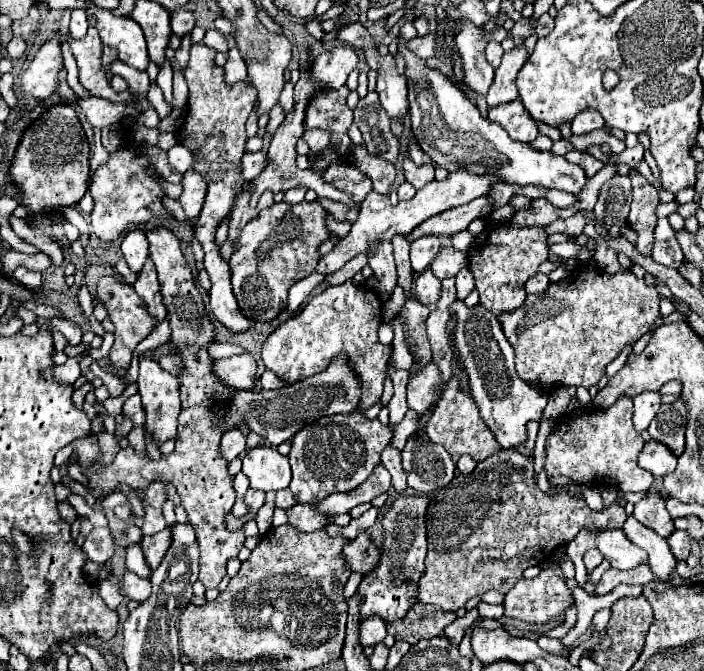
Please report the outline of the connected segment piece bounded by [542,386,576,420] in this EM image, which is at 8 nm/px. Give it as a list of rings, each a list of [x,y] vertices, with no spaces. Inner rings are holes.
[[[561,386],[553,394],[553,404],[547,404],[542,418],[550,420],[565,414],[572,396],[576,394],[575,386]]]

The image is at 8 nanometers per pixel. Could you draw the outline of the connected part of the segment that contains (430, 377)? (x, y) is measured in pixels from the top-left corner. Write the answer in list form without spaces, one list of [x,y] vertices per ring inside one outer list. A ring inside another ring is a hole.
[[[430,360],[420,374],[416,374],[408,382],[408,408],[418,412],[418,416],[424,416],[430,412],[444,394],[444,380],[440,376],[440,370],[434,360]]]

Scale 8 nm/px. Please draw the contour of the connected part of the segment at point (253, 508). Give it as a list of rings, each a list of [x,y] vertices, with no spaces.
[[[248,490],[244,494],[244,498],[242,498],[246,502],[246,506],[248,506],[248,514],[256,514],[262,508],[264,498],[266,498],[264,492],[260,492],[260,490]]]

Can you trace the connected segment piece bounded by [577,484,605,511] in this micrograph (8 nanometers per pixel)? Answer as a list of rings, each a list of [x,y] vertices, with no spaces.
[[[577,484],[577,485],[580,487],[582,494],[584,496],[584,500],[590,509],[595,511],[601,511],[605,508],[600,493],[592,492],[599,491],[596,486],[588,487],[588,485],[586,484]]]

